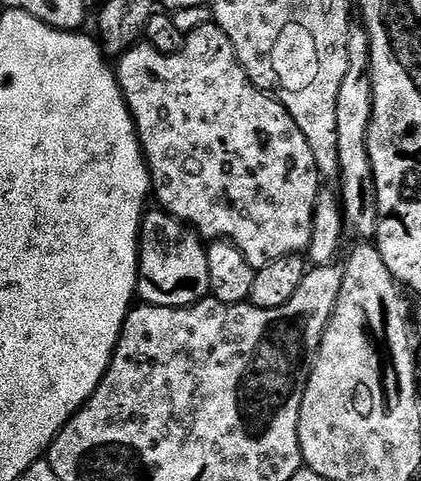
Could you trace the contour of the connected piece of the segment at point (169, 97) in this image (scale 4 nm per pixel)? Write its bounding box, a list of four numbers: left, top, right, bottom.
[116,21,320,267]

